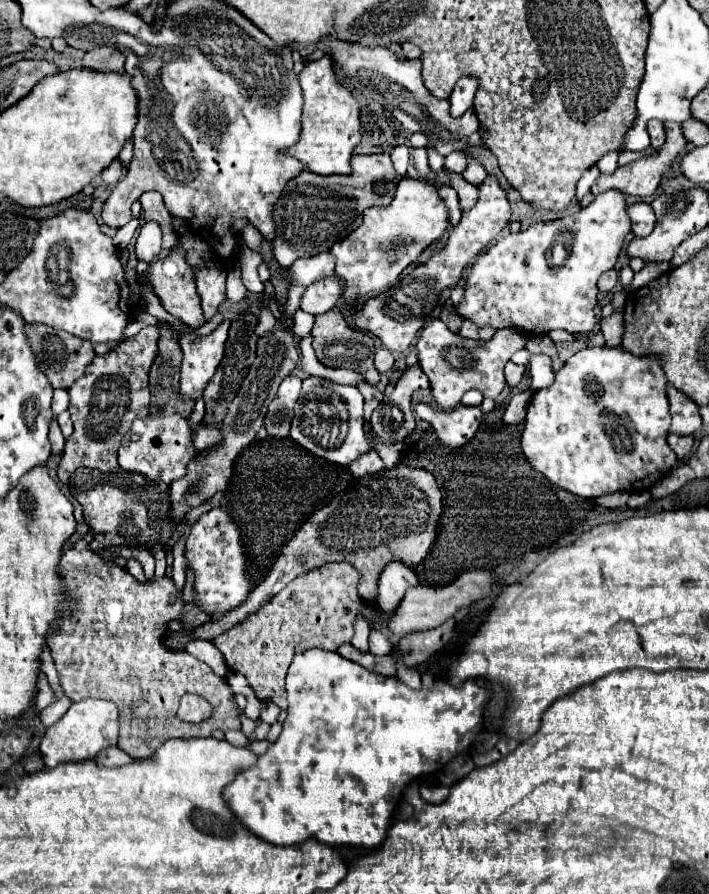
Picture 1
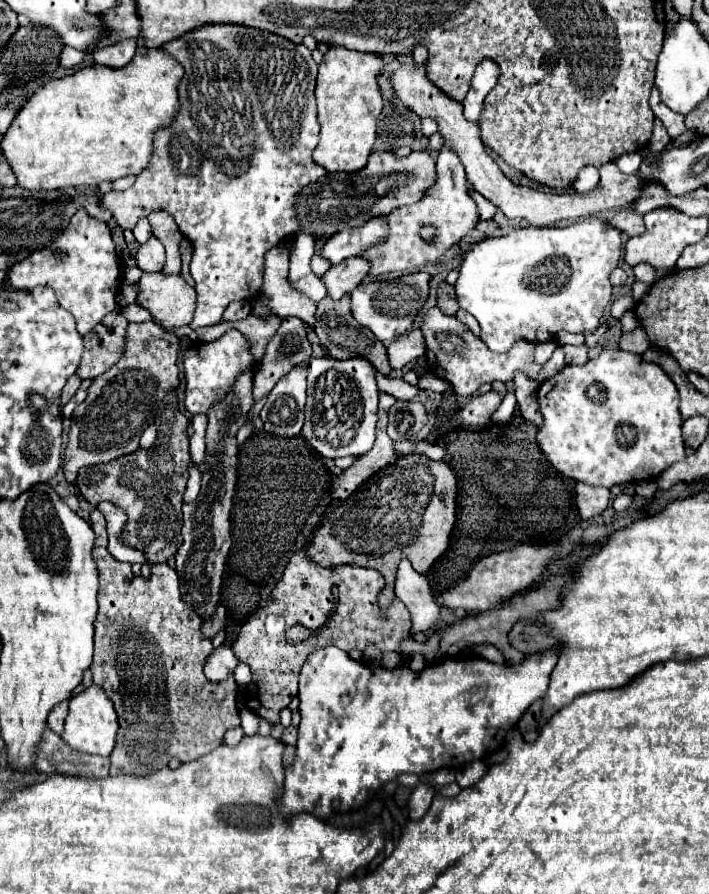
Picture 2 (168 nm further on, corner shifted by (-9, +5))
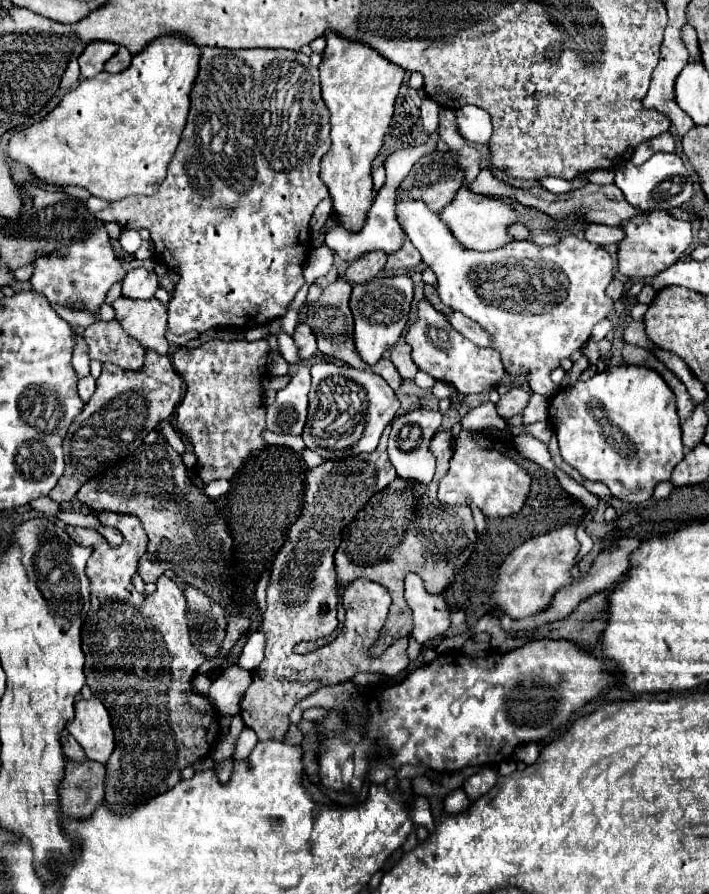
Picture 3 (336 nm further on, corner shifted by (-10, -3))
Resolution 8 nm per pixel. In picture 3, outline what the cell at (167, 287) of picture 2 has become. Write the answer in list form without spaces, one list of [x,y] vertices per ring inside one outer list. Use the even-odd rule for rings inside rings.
[[[117,298],[111,304],[117,312],[117,320],[129,336],[135,336],[143,348],[169,354],[171,342],[167,340],[167,308],[157,300]]]

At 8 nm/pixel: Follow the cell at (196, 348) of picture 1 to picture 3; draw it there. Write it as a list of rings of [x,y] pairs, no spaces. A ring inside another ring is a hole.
[[[213,340],[199,348],[179,348],[171,354],[173,366],[187,384],[183,402],[177,408],[177,428],[193,444],[193,452],[197,454],[199,464],[199,476],[203,482],[211,482],[217,478],[231,480],[247,456],[251,456],[259,448],[265,448],[265,442],[261,438],[261,432],[265,430],[265,408],[261,406],[263,398],[259,392],[259,380],[265,376],[267,354],[269,344],[265,340],[255,342]]]

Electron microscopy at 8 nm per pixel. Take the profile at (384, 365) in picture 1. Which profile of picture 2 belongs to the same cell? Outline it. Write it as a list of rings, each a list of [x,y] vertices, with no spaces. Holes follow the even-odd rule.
[[[414,328],[404,338],[398,338],[388,346],[390,366],[394,370],[402,370],[406,364],[422,358],[424,350],[426,350],[426,346],[424,346],[422,332],[418,332],[418,328]]]

